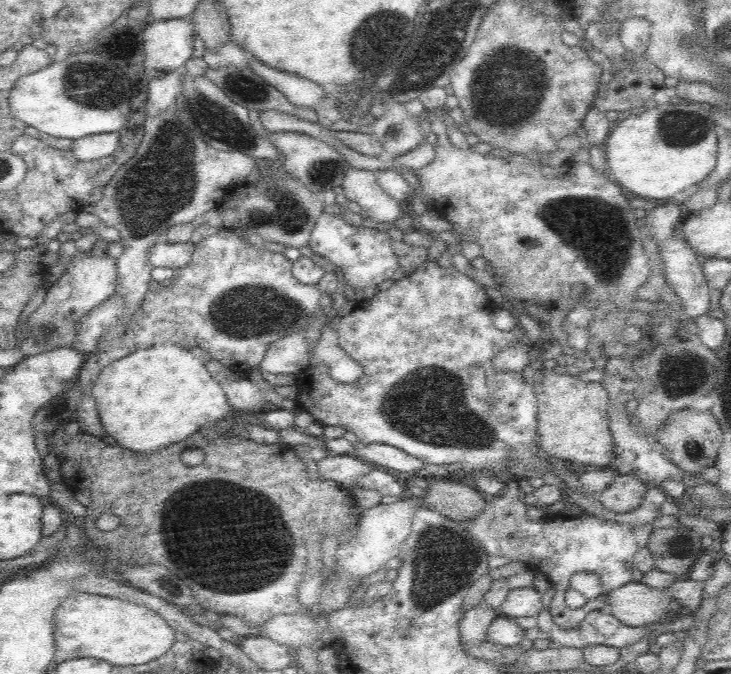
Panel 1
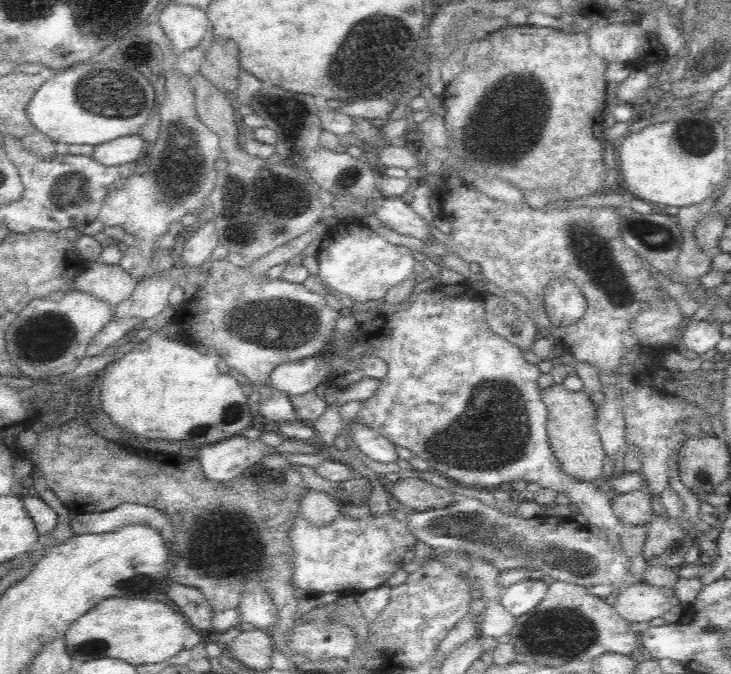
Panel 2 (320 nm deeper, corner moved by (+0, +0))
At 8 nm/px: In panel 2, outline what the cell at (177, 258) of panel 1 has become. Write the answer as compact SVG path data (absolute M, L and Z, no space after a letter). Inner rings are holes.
M205 220L199 228L194 229L192 234L187 232L187 235L188 240L185 242L181 260L177 266L197 270L204 262L210 262L210 255L219 243L214 221Z

